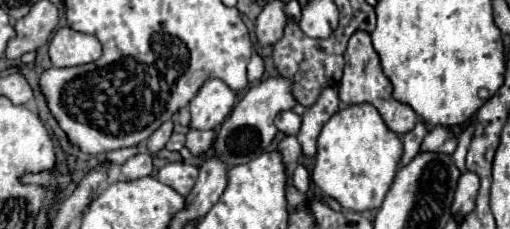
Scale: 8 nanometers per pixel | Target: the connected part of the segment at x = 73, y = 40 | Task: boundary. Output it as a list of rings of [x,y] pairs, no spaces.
[[[61,27],[49,43],[49,57],[55,67],[91,63],[101,57],[101,43],[91,35],[77,33],[71,27]]]

